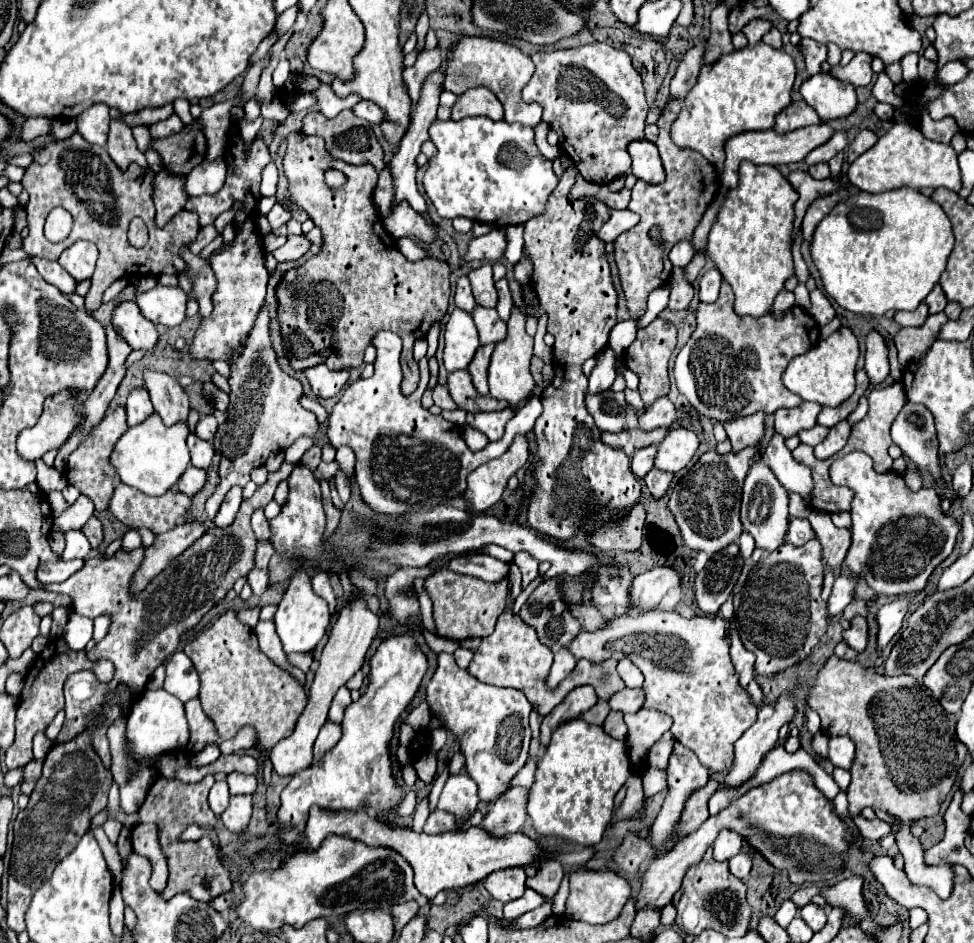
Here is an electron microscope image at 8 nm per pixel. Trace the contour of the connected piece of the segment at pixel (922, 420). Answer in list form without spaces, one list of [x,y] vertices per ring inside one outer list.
[[[906,402],[890,426],[890,436],[904,456],[920,470],[930,472],[938,480],[938,486],[942,486],[934,416],[924,404]]]

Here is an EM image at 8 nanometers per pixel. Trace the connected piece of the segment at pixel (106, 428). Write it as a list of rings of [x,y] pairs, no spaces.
[[[116,408],[112,414],[106,414],[102,418],[100,424],[96,424],[78,444],[78,448],[70,454],[66,468],[64,468],[64,476],[68,480],[68,484],[72,484],[74,488],[80,490],[80,494],[88,496],[94,502],[94,508],[98,512],[106,512],[110,498],[114,494],[114,480],[116,480],[116,470],[110,466],[110,454],[114,450],[114,444],[120,440],[120,436],[128,430],[126,426],[126,410],[124,408]]]

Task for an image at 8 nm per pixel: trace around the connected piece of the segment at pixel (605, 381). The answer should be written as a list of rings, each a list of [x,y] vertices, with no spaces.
[[[606,346],[596,354],[596,366],[590,374],[588,392],[608,390],[612,386],[614,378],[616,378],[616,354],[612,352],[610,346]]]

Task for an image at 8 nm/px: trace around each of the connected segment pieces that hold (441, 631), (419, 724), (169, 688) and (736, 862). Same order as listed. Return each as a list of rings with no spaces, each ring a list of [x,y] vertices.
[[[440,568],[432,576],[424,580],[424,590],[432,598],[432,616],[436,624],[436,634],[450,640],[466,640],[466,638],[484,638],[494,630],[498,616],[504,612],[508,602],[510,584],[502,580],[500,584],[488,584],[480,578],[464,576],[464,574],[450,574],[452,570]]]
[[[420,702],[416,708],[412,708],[408,712],[408,718],[406,722],[414,728],[414,730],[424,730],[430,722],[430,710],[428,710],[428,704],[426,702]]]
[[[176,650],[170,660],[166,662],[166,680],[164,690],[180,698],[182,702],[188,702],[190,698],[196,698],[198,694],[198,674],[192,668],[192,662],[182,650]]]
[[[736,854],[734,858],[730,858],[730,860],[728,860],[728,864],[730,864],[730,872],[732,872],[732,876],[736,876],[736,878],[744,880],[744,878],[750,874],[752,858],[750,858],[750,856],[746,856],[746,854]]]

